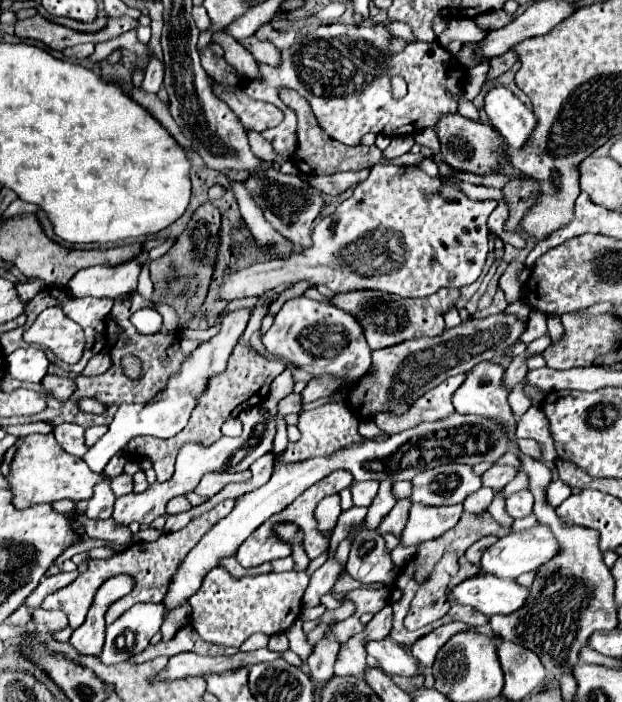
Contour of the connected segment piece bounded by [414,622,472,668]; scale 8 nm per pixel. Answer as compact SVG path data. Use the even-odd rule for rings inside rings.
M452 622L452 624L444 624L436 630L432 630L430 634L422 636L416 644L414 644L414 656L420 660L420 664L424 668L430 668L436 660L438 650L444 646L444 642L448 642L448 638L452 638L452 634L456 632L464 632L470 630L472 626L462 624L462 622Z

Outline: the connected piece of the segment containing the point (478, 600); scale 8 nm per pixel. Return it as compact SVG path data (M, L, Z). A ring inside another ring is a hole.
M478 574L476 578L458 584L452 590L452 596L460 604L468 604L486 616L494 616L520 610L528 598L528 588L520 586L516 580Z

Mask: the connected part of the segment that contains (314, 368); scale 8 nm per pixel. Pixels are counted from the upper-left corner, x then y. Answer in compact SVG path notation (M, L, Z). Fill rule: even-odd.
M304 296L286 300L282 304L272 328L264 334L264 346L272 356L290 362L314 376L328 372L348 382L364 376L372 364L372 350L364 338L364 330L360 330L360 322L336 306Z

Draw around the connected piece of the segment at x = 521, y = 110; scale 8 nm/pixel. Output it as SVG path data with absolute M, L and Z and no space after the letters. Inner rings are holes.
M504 86L488 90L484 110L490 118L490 124L500 132L512 152L520 150L520 146L528 142L528 136L532 136L532 130L536 128L534 112L528 110Z

